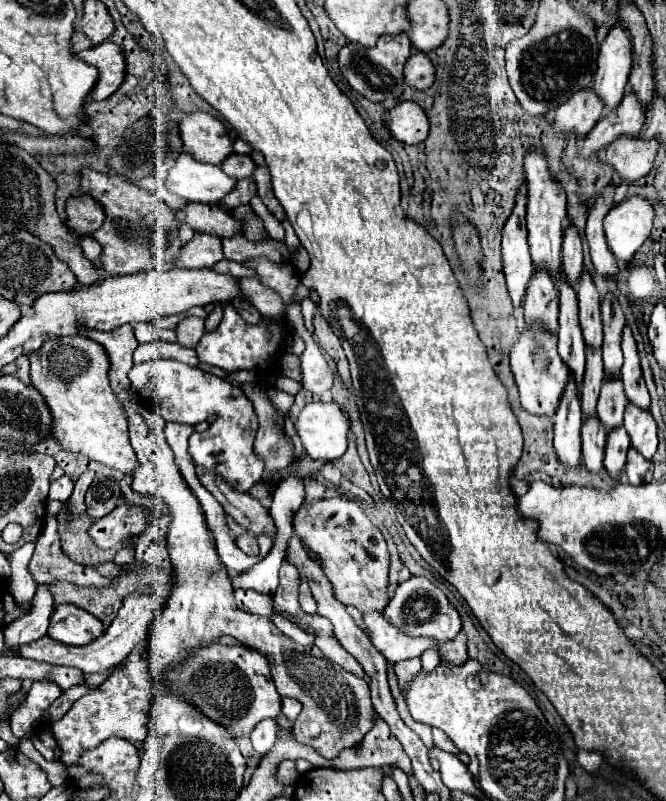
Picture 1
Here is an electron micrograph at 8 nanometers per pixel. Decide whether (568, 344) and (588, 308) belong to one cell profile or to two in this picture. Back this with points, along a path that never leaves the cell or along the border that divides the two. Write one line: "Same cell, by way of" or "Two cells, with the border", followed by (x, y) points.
Two cells, with the border (576, 288), (578, 295), (579, 319), (582, 334), (584, 337), (584, 344), (586, 344), (587, 347)

